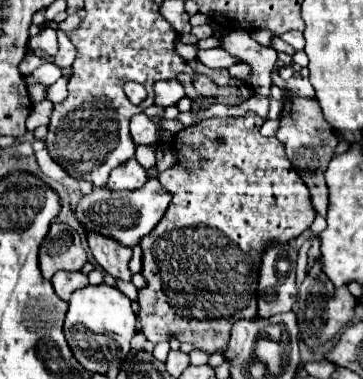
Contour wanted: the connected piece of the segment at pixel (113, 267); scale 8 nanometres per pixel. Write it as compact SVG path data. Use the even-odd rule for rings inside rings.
M87 232L87 244L97 260L97 264L109 272L113 278L121 278L125 282L131 280L131 272L127 268L131 260L131 248L115 242L109 236L97 234L97 232Z

